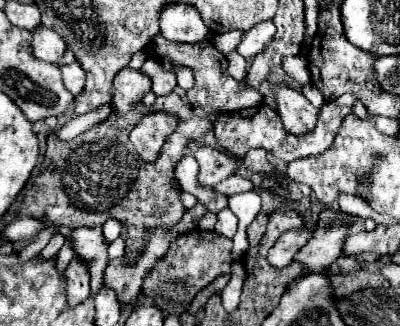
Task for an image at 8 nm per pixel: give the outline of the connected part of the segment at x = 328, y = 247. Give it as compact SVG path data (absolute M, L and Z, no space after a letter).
M324 209L320 213L320 225L316 229L316 235L296 253L294 261L304 263L304 275L324 273L340 257L340 247L350 227L340 223L340 225L332 225L330 229L330 221L338 219L340 215L344 213L338 213L334 209Z

